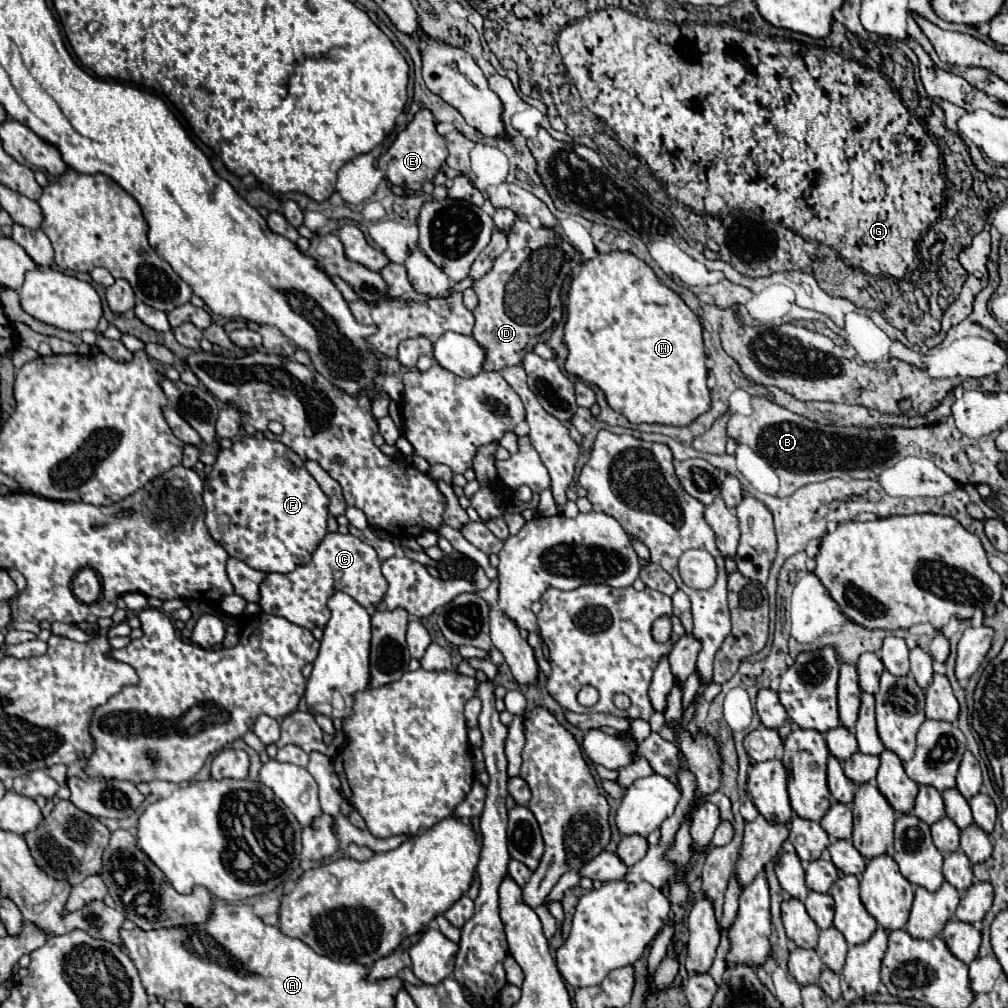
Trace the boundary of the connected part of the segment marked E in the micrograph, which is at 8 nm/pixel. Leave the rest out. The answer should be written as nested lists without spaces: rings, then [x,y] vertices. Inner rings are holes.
[[[420,110],[414,116],[414,120],[406,126],[406,130],[402,130],[396,136],[392,146],[378,158],[378,168],[386,174],[386,178],[392,184],[406,186],[410,190],[420,192],[424,182],[434,180],[434,176],[438,174],[438,170],[444,164],[446,156],[448,156],[448,150],[446,150],[444,138],[436,132],[436,124],[434,124],[432,114],[428,110]]]

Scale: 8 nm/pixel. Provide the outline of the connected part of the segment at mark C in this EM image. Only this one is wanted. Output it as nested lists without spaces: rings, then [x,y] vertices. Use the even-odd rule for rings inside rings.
[[[328,534],[316,548],[310,564],[300,566],[288,574],[266,574],[260,584],[258,604],[268,614],[282,616],[292,624],[314,630],[316,626],[326,626],[330,618],[326,602],[336,590],[350,594],[366,610],[374,610],[374,604],[380,604],[386,592],[386,580],[380,572],[376,550],[352,534]]]

